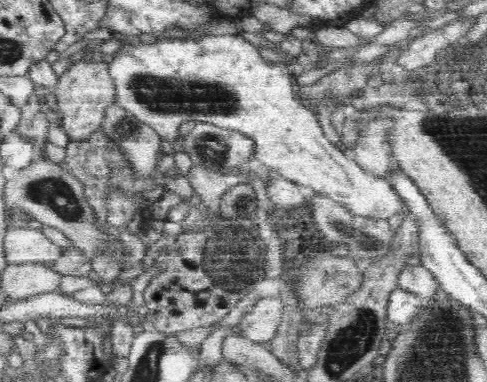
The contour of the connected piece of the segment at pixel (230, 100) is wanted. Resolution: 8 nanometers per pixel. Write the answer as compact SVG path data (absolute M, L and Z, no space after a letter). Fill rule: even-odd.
M231 33L226 35L205 35L205 38L201 36L197 38L179 38L179 39L165 39L159 38L157 44L139 44L139 46L121 46L119 50L114 54L112 61L108 64L109 74L113 79L116 86L116 104L121 108L127 110L131 116L139 119L142 123L148 124L162 139L169 141L173 144L177 138L179 138L180 132L178 131L179 125L187 121L195 122L207 122L213 123L219 128L227 128L229 130L235 130L250 136L256 144L255 154L256 158L264 164L268 170L272 170L277 174L280 174L283 179L295 181L297 184L303 184L311 188L314 192L322 193L324 196L328 196L331 200L342 204L347 210L355 216L364 216L365 218L379 218L388 219L391 216L395 216L401 210L407 211L405 200L401 196L397 196L397 191L389 186L390 181L375 174L367 173L365 170L361 170L361 166L354 161L354 158L349 154L341 151L335 145L323 135L321 126L315 112L303 106L303 102L297 98L297 94L293 94L293 87L295 86L294 80L289 80L289 68L285 66L269 66L269 63L265 63L259 55L257 47L253 44L249 44L247 40L243 38L237 38L237 36L231 36Z

